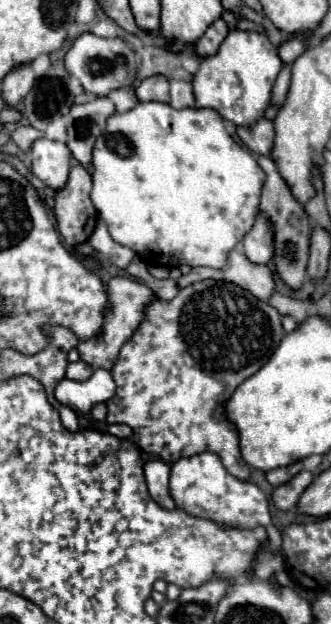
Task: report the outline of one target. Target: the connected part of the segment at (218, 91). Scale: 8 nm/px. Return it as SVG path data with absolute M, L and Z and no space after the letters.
M234 29L228 33L216 55L204 57L198 73L192 79L196 107L214 109L222 119L228 119L234 125L250 127L264 115L266 107L270 105L272 87L280 69L282 61L276 53L276 47L264 33Z

